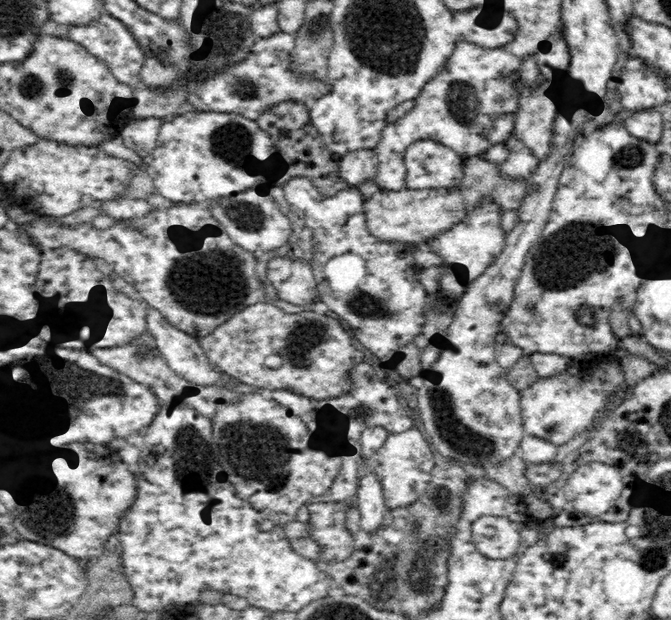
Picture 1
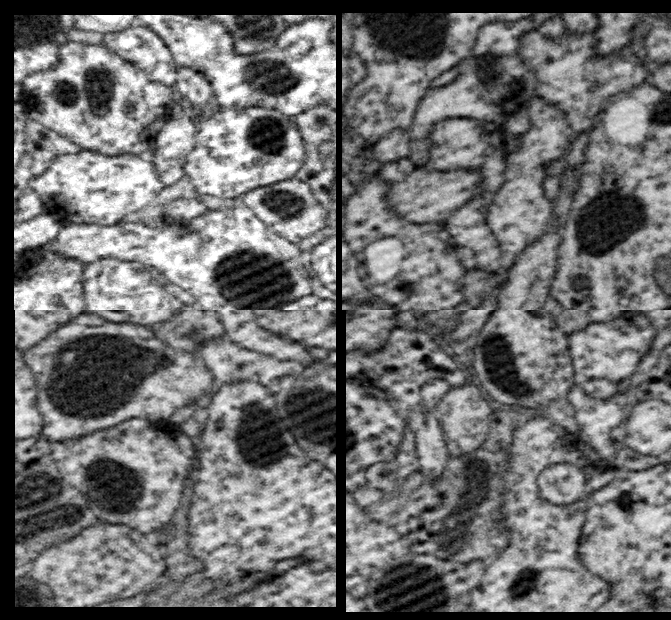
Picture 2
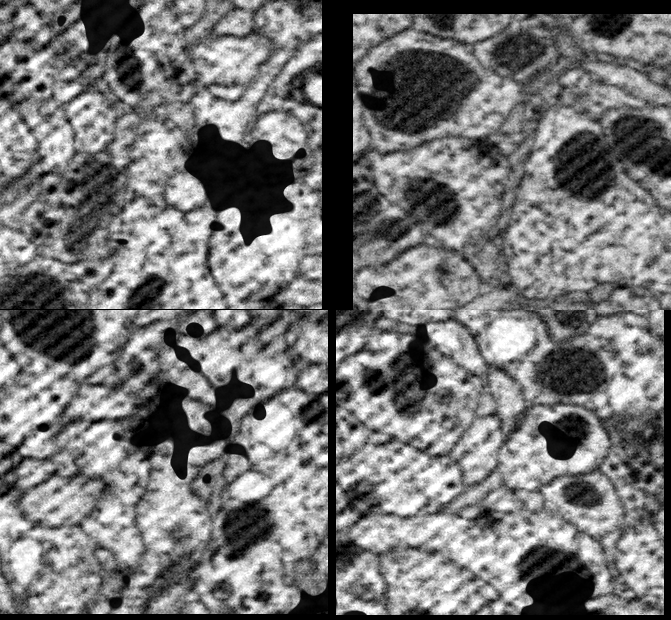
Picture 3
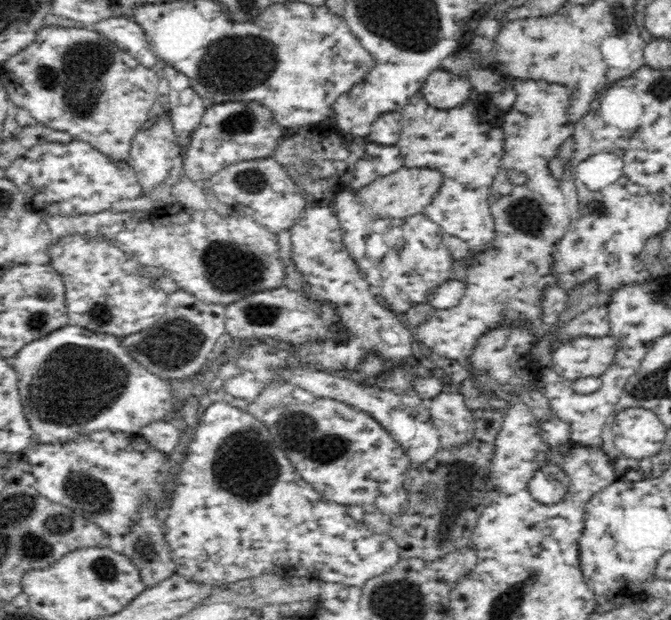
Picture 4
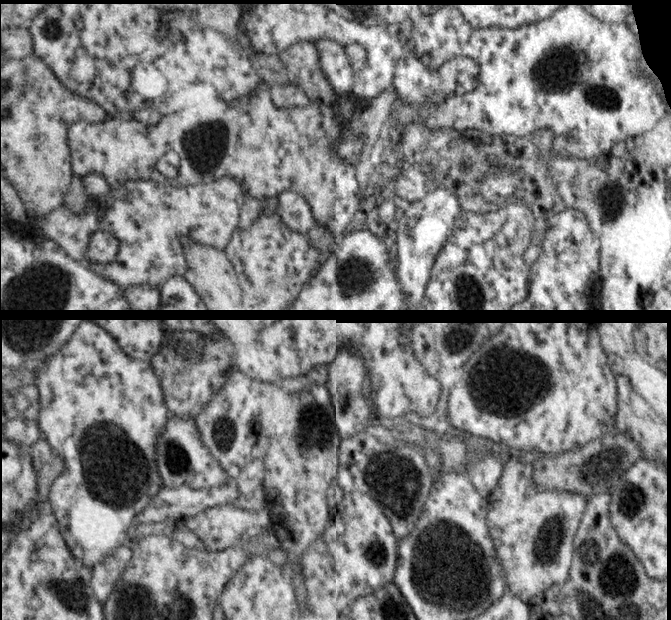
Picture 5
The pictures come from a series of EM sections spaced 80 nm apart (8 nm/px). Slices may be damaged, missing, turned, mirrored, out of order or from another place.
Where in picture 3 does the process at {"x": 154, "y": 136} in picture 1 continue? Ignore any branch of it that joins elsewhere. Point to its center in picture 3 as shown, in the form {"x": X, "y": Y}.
{"x": 477, "y": 452}

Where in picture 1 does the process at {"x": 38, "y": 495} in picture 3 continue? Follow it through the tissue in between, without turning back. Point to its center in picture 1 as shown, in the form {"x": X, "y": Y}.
{"x": 413, "y": 216}

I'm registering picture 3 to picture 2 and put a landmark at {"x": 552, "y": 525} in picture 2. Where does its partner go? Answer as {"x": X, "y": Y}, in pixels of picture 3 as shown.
{"x": 177, "y": 234}

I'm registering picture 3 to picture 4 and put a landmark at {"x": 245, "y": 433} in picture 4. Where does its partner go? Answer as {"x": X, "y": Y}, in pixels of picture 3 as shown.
{"x": 584, "y": 141}

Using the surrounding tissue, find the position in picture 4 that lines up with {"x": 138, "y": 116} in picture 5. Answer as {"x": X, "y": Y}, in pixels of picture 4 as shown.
{"x": 565, "y": 154}

